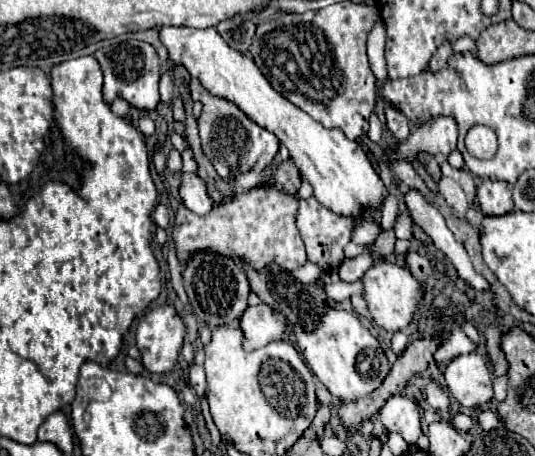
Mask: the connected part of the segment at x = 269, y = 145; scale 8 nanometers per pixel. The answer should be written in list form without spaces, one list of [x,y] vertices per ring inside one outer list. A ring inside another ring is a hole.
[[[191,78],[189,90],[191,90],[191,98],[195,102],[203,104],[203,112],[197,118],[201,148],[221,180],[229,182],[247,172],[261,172],[263,168],[273,164],[273,160],[277,156],[277,148],[279,148],[279,140],[273,132],[269,132],[269,130],[257,126],[253,120],[249,120],[237,104],[209,94],[197,78]]]

